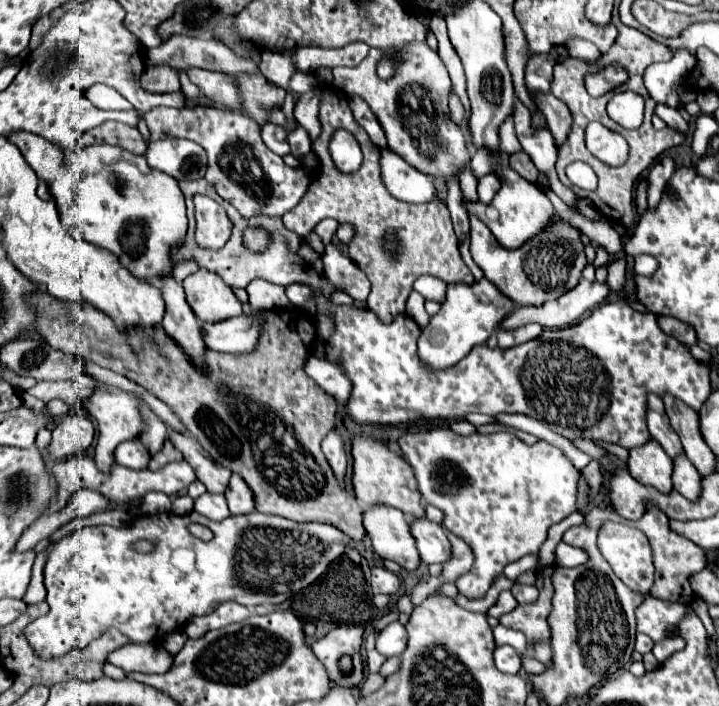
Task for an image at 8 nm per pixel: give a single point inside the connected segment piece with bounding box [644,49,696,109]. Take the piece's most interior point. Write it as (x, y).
(662, 80)

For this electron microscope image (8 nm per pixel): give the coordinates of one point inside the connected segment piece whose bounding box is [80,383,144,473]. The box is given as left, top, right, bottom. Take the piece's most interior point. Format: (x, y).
(117, 413)

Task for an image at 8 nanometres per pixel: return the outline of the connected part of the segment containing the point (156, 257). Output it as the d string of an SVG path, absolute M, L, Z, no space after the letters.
M24 131L8 139L20 147L38 177L48 181L70 237L112 251L122 267L138 279L172 277L176 265L172 249L184 245L188 225L184 195L174 177L148 167L144 155L134 155L114 145L90 145L66 151L58 143Z

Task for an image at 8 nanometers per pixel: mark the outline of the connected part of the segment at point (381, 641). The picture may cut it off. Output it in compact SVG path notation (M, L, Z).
M394 621L388 627L384 627L376 637L376 651L382 653L384 657L400 655L406 649L406 641L408 641L408 635L404 625Z

